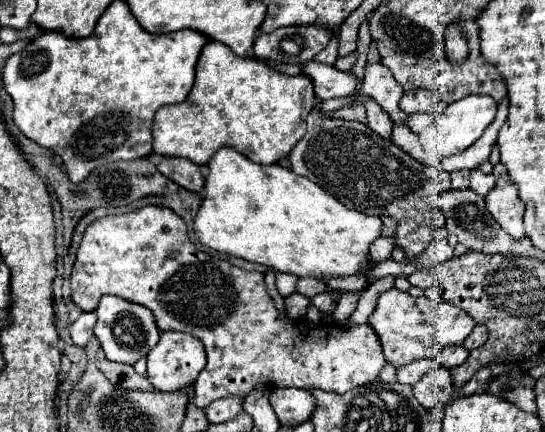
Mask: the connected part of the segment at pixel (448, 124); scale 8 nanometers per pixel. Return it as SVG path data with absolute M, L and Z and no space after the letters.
M468 95L468 97L464 97L464 99L456 101L456 103L450 103L448 109L438 117L438 129L434 133L424 135L420 139L422 147L428 149L428 151L434 151L436 155L456 155L456 153L462 153L494 121L496 109L498 109L498 103L492 97L488 97L488 95Z

